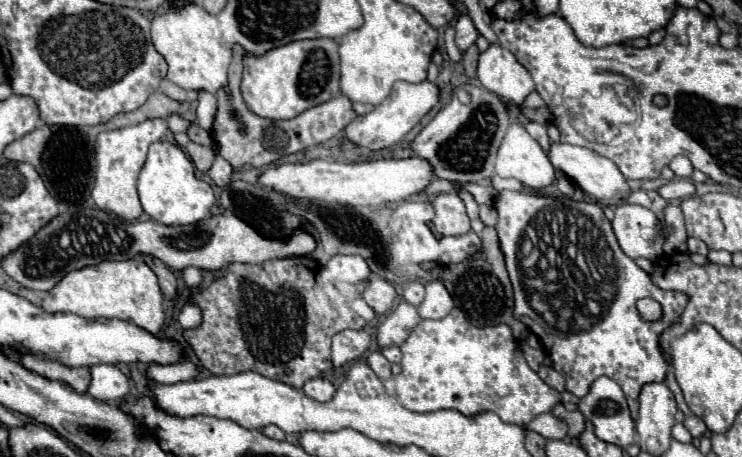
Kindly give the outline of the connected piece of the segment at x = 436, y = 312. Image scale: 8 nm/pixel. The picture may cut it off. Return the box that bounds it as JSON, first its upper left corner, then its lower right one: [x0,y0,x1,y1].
[418,282,454,318]

